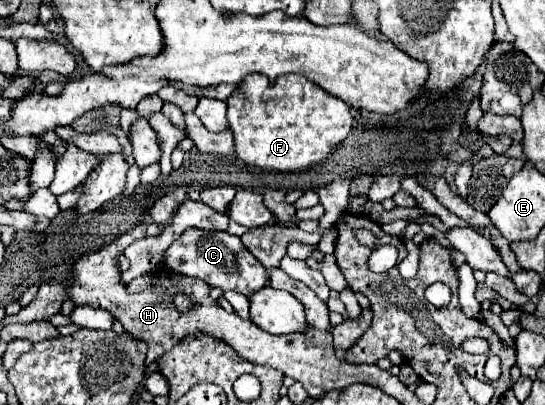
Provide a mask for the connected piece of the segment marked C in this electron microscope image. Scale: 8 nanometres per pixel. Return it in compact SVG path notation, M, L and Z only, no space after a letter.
M190 228L166 250L164 262L180 274L200 278L222 290L236 290L244 296L250 296L268 284L266 268L244 248L238 236L228 232L202 232L198 228Z

